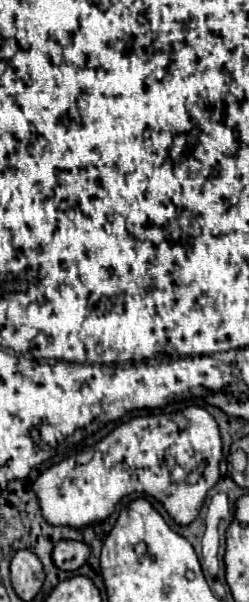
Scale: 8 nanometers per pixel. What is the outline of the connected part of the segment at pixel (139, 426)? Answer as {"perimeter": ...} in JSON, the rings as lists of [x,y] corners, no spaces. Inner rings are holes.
{"perimeter":[[[187,406],[179,414],[185,416],[185,430],[179,430],[177,422],[165,414],[135,416],[129,422],[119,424],[113,432],[109,432],[97,444],[85,447],[93,450],[93,458],[87,464],[79,464],[75,455],[47,468],[33,482],[33,492],[39,498],[41,512],[43,512],[45,520],[53,526],[83,528],[87,524],[95,524],[95,522],[105,520],[115,510],[115,504],[123,496],[127,496],[131,492],[143,492],[143,494],[157,498],[177,524],[185,526],[185,524],[193,522],[207,492],[219,482],[219,460],[223,456],[221,436],[219,436],[219,426],[217,426],[215,418],[205,408]]]}

